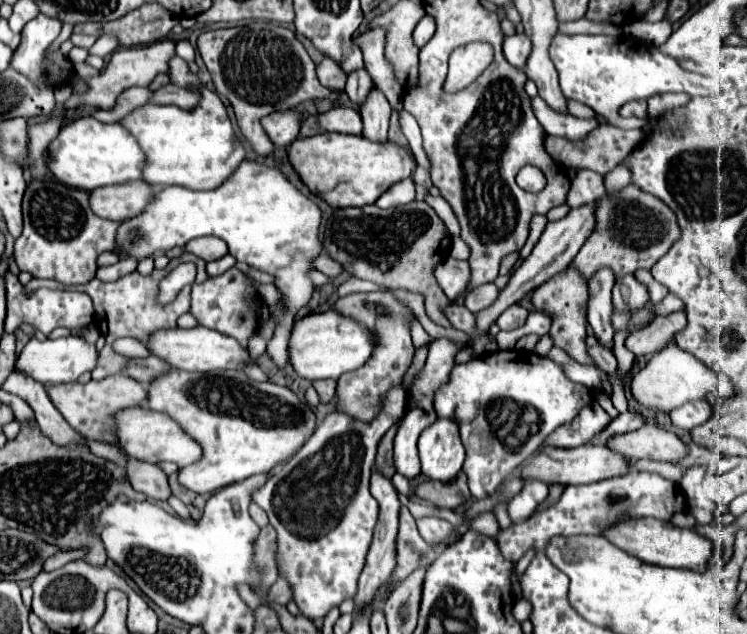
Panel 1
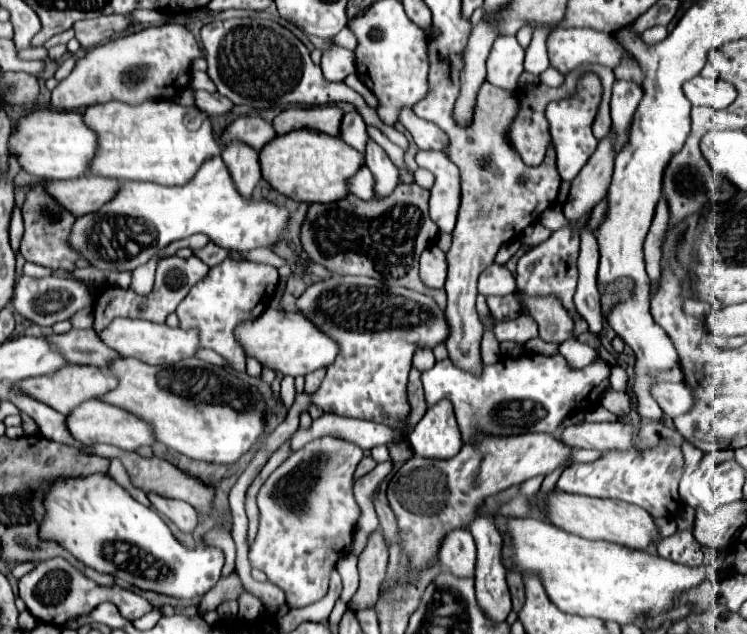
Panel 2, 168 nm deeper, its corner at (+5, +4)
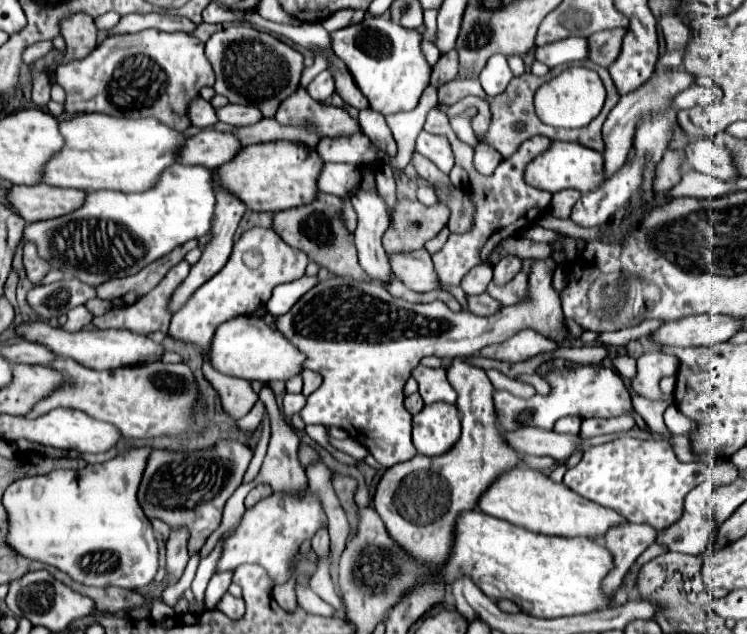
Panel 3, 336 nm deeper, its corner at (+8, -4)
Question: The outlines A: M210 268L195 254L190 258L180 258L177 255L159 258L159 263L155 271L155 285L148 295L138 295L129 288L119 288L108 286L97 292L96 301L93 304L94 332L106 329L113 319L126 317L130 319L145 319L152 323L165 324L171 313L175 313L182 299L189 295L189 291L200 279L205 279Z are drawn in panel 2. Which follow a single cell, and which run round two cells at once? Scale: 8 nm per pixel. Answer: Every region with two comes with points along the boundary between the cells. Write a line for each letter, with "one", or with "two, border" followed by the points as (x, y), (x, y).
A: one

